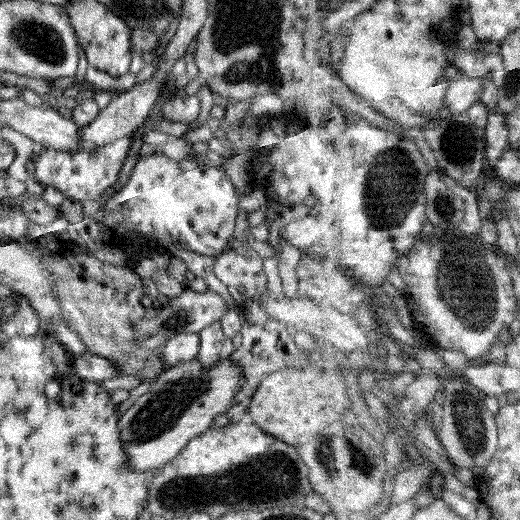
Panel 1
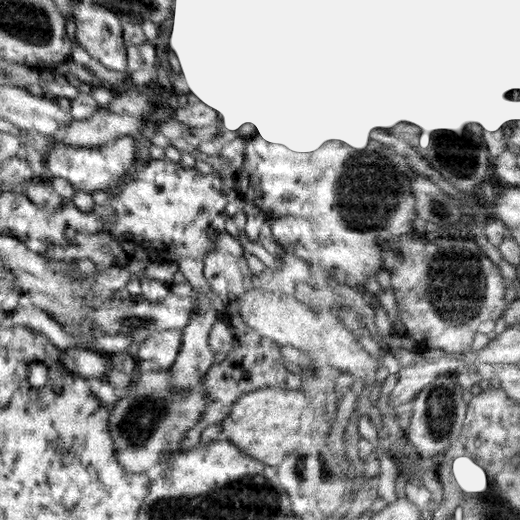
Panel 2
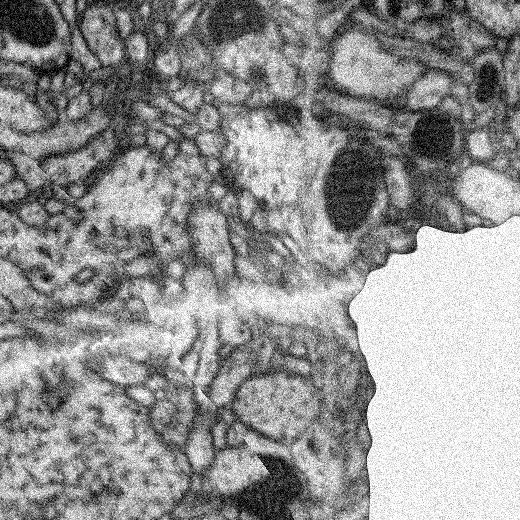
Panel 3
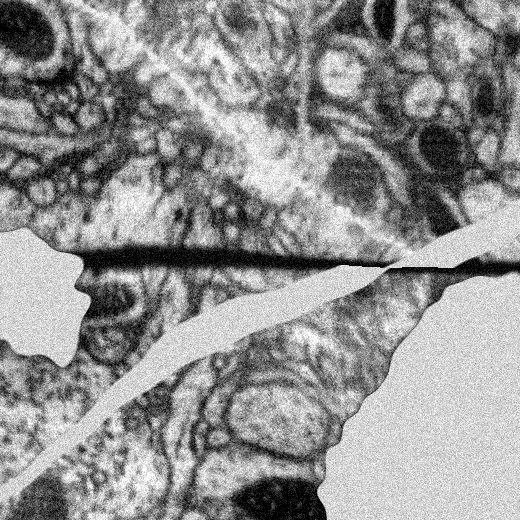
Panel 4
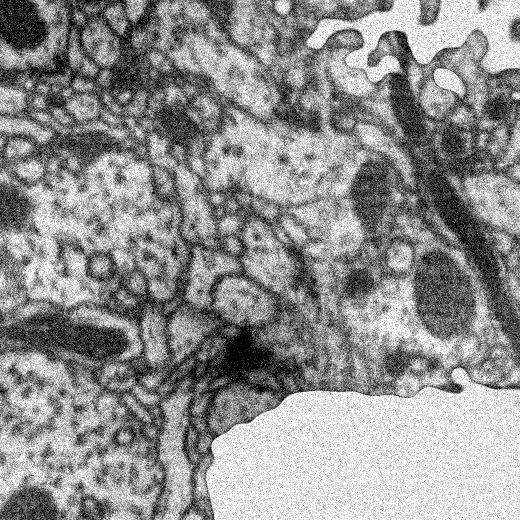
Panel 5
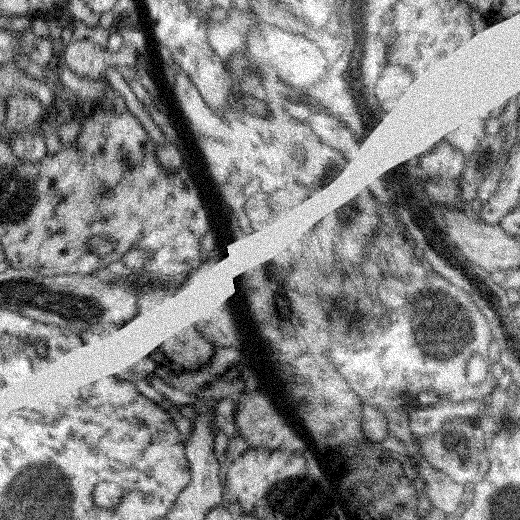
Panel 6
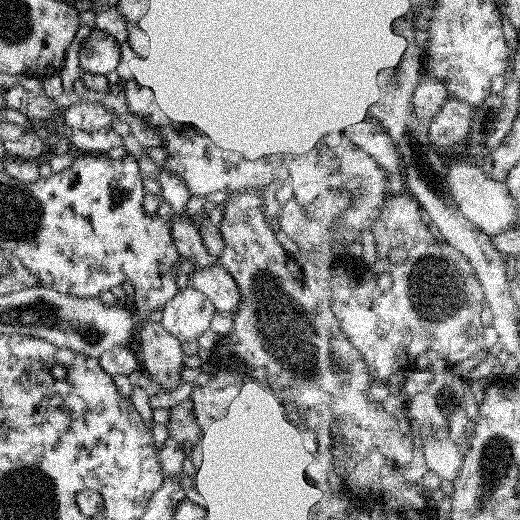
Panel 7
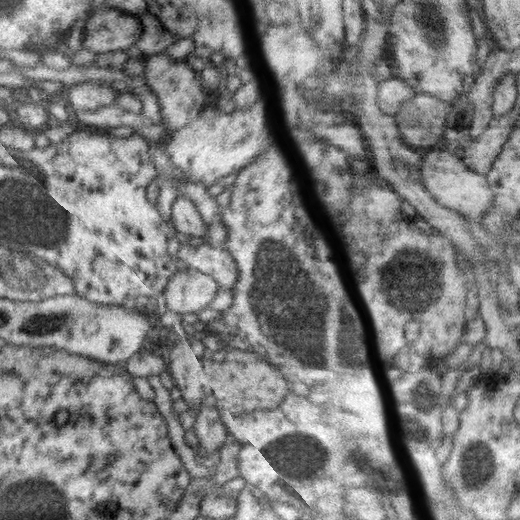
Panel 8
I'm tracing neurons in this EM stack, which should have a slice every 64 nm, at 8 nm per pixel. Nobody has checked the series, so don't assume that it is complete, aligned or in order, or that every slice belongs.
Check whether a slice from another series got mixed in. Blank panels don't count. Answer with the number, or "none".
none

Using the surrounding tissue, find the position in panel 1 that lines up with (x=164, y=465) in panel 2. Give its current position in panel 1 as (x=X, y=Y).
(x=182, y=450)

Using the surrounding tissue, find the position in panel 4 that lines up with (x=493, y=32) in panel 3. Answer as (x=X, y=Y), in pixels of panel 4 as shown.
(x=488, y=33)

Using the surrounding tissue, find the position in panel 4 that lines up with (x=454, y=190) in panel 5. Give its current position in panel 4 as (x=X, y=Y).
(x=442, y=196)

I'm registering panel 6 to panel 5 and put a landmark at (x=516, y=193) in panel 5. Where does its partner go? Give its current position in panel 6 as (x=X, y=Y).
(x=510, y=241)

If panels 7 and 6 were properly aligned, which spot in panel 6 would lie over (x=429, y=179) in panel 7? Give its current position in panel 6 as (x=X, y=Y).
(x=416, y=211)

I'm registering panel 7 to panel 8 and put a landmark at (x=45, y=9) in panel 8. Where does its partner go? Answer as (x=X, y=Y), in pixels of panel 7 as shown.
(x=45, y=32)

